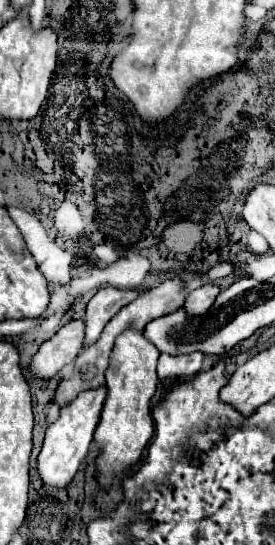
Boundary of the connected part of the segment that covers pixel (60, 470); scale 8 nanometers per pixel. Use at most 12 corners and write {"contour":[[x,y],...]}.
{"contour":[[106,385],[82,391],[48,425],[46,485],[66,487],[100,421]]}

